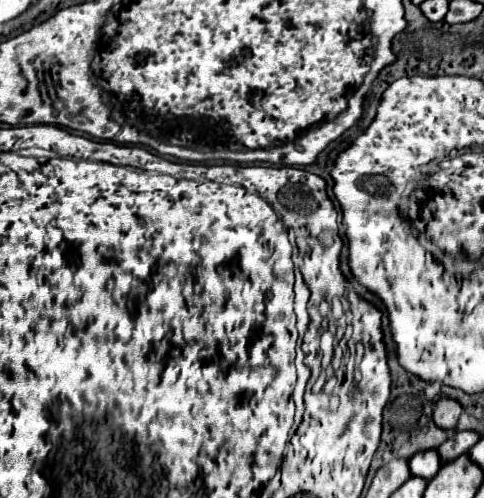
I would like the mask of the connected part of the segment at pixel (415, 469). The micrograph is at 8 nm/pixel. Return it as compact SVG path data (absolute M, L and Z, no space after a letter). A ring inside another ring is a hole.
M426 449L416 453L408 463L410 463L412 475L432 479L440 469L440 455L436 453L436 449Z

